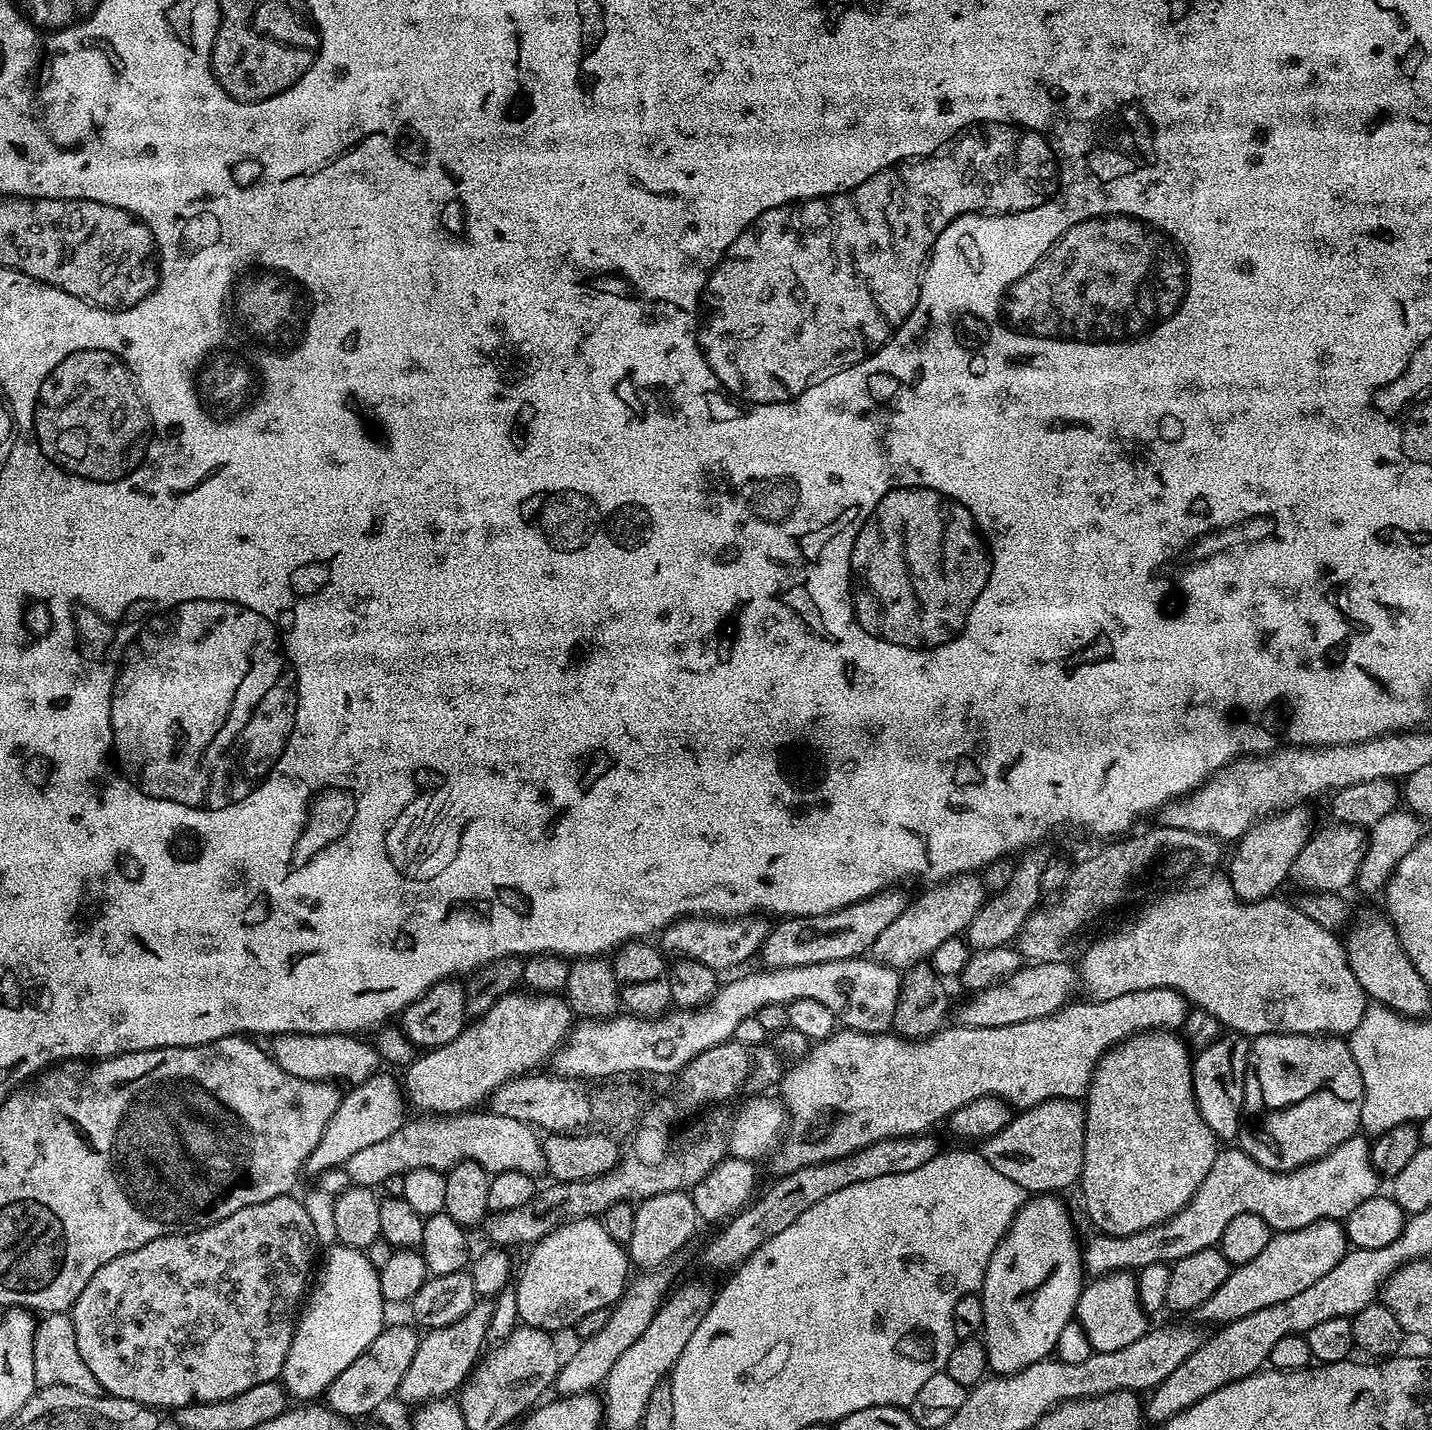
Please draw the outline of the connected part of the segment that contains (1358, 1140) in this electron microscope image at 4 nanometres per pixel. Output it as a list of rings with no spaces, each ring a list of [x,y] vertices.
[[[1363,1135],[1350,1137],[1342,1146],[1330,1150],[1322,1158],[1310,1162],[1306,1166],[1296,1168],[1292,1172],[1272,1172],[1268,1168],[1258,1166],[1254,1158],[1247,1156],[1239,1146],[1228,1146],[1225,1150],[1217,1151],[1214,1166],[1210,1166],[1210,1174],[1206,1174],[1202,1186],[1190,1198],[1190,1202],[1178,1214],[1160,1224],[1157,1228],[1147,1228],[1142,1232],[1135,1232],[1133,1236],[1106,1236],[1095,1234],[1082,1248],[1084,1271],[1089,1277],[1109,1276],[1112,1272],[1126,1272],[1139,1270],[1151,1264],[1171,1265],[1182,1258],[1190,1258],[1190,1254],[1198,1254],[1198,1250],[1215,1248],[1222,1238],[1222,1230],[1226,1230],[1230,1218],[1238,1214],[1258,1214],[1258,1218],[1265,1220],[1277,1232],[1298,1230],[1302,1226],[1310,1226],[1319,1220],[1343,1221],[1350,1214],[1350,1210],[1358,1207],[1358,1202],[1366,1202],[1366,1198],[1377,1195],[1376,1188],[1382,1183],[1381,1177],[1372,1169],[1372,1145]]]

